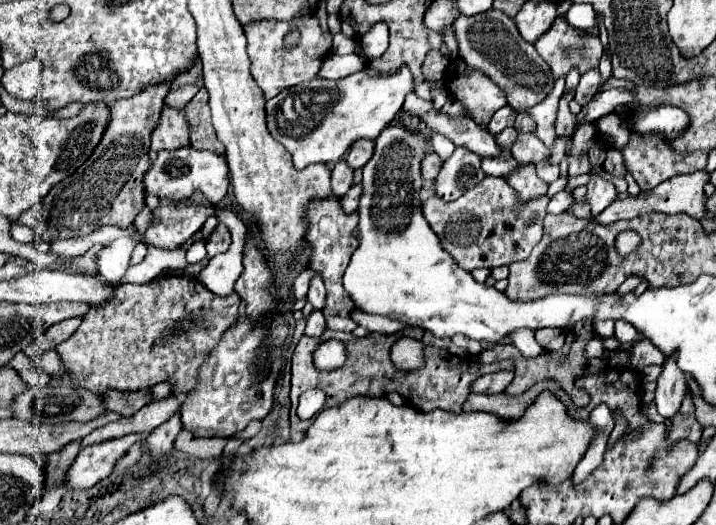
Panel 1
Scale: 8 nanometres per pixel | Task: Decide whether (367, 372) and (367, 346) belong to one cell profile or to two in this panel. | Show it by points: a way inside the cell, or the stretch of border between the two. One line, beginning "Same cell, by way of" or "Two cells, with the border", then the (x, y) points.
Same cell, by way of (365, 359)

